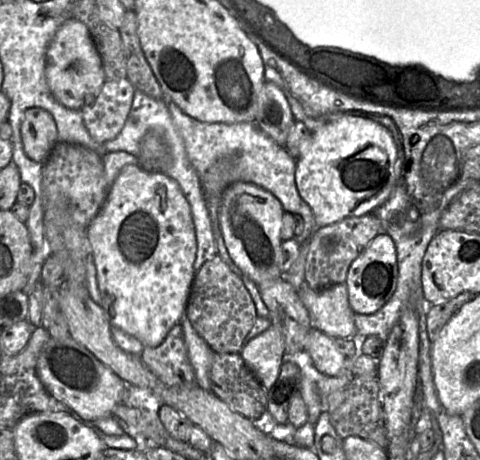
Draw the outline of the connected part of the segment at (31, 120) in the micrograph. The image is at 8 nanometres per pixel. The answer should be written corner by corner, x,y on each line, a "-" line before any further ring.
40,107
25,111
21,137
26,155
33,161
45,163
58,141
58,129
53,115

